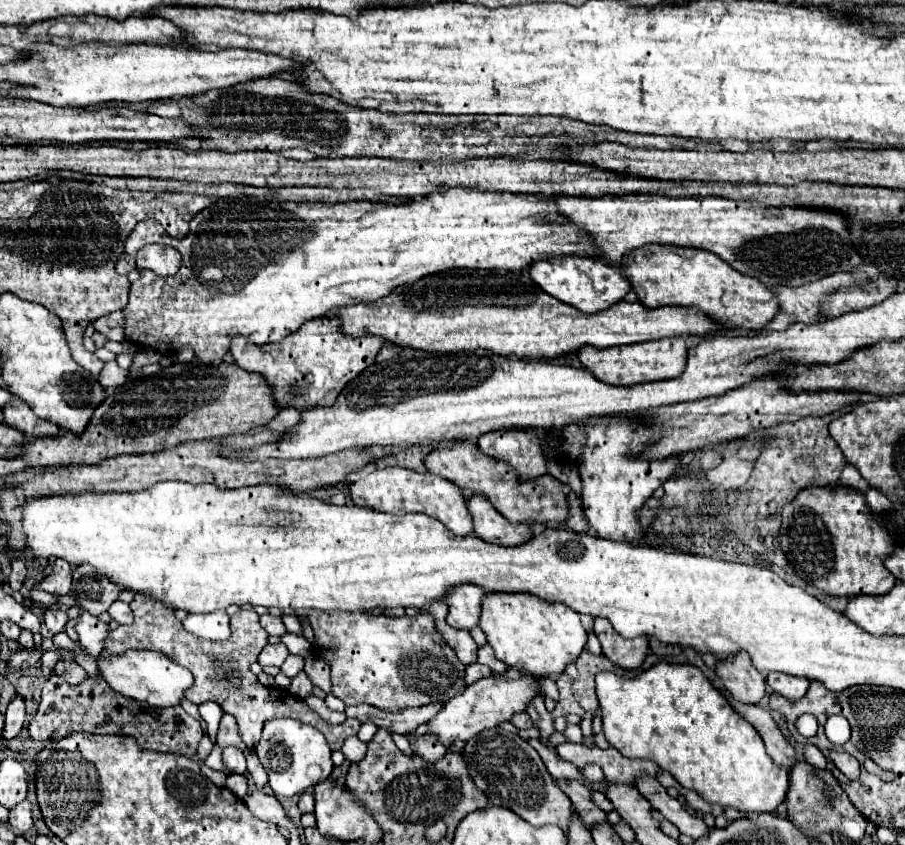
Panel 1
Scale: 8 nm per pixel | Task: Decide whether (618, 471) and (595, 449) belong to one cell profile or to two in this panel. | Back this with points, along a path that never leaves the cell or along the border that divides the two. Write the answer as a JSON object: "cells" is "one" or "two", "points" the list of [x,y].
{"cells":"one","points":[[606,459]]}

